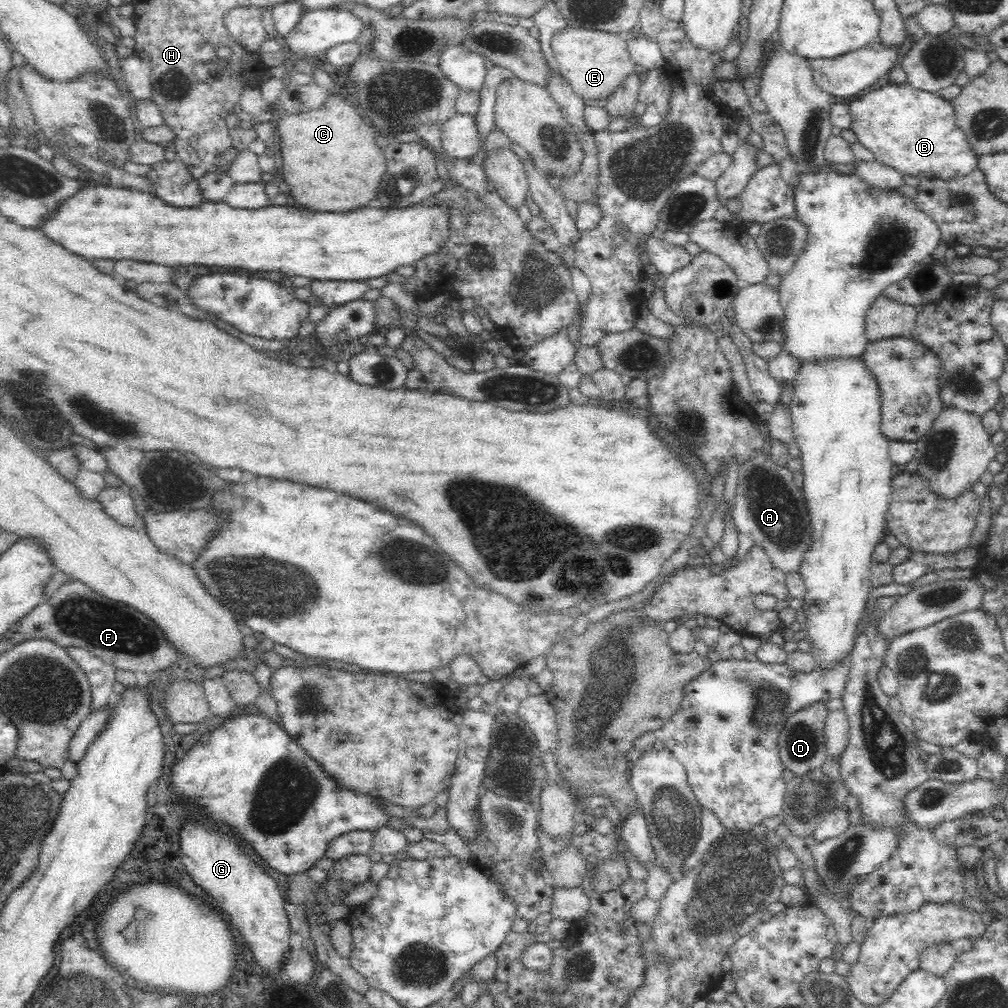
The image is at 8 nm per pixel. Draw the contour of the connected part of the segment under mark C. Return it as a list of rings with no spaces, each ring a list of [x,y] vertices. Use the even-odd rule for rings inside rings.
[[[342,90],[328,94],[327,99],[324,100],[320,108],[291,115],[282,114],[280,120],[276,122],[276,134],[280,138],[280,142],[277,145],[278,147],[280,146],[280,154],[282,155],[282,176],[284,182],[290,187],[290,195],[287,200],[293,204],[316,212],[350,212],[356,208],[366,207],[372,201],[372,198],[378,194],[379,182],[386,174],[387,168],[383,150],[376,145],[378,133],[359,115],[355,103]]]

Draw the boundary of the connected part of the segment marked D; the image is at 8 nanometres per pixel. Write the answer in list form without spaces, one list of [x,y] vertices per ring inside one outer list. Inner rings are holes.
[[[821,701],[801,708],[786,719],[777,741],[780,763],[784,770],[792,772],[794,776],[804,776],[812,770],[822,768],[827,759],[826,749],[824,749],[824,737],[828,713],[829,710],[824,705],[824,701]]]

